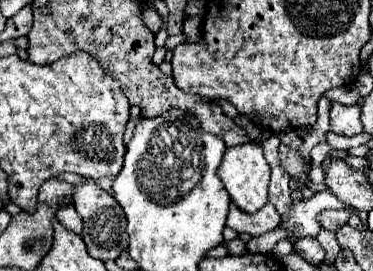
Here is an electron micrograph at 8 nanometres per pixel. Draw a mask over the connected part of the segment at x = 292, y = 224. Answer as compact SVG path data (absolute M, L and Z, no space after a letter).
M318 192L312 198L302 198L300 202L296 202L292 208L292 216L282 222L282 228L288 228L294 238L316 236L320 232L316 216L326 208L342 210L346 208L346 204L340 202L332 192Z

